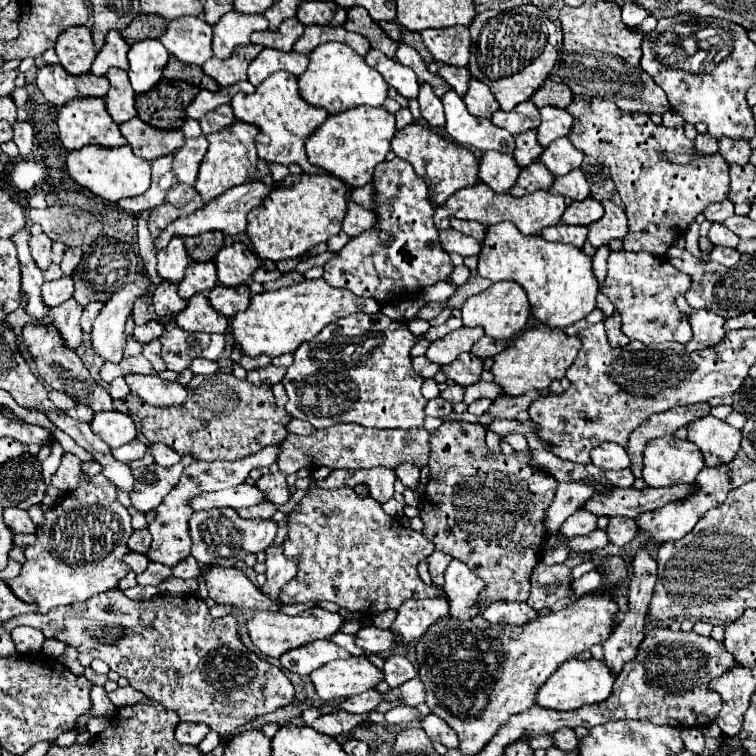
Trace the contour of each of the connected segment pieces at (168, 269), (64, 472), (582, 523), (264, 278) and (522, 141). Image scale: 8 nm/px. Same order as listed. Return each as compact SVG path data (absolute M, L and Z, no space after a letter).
M175 238L165 246L161 252L157 252L157 272L163 280L179 282L185 276L185 268L191 258L187 258L187 250L183 244L183 238Z
M63 454L63 460L61 460L57 472L53 474L51 482L61 492L71 492L71 490L75 490L75 486L81 478L89 478L89 476L79 468L79 458L73 454Z
M577 510L571 518L567 518L563 522L559 532L563 532L569 538L575 538L575 536L587 536L595 528L597 528L597 516L587 512L587 510Z
M259 268L252 274L251 281L263 284L268 281L276 280L279 277L281 277L281 272L279 272L279 270L270 271Z
M527 130L523 134L517 134L515 144L517 146L515 146L513 158L521 168L525 168L531 162L535 162L543 152L543 146L537 142L537 132L535 130Z

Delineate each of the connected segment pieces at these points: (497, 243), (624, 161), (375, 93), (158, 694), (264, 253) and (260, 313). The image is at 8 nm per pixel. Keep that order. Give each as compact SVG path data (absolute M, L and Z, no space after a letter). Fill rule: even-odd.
M513 222L489 226L479 254L479 276L491 282L513 280L529 296L531 314L551 328L567 328L595 308L599 282L593 272L593 258L579 246L553 244L541 236L525 236Z
M575 96L567 112L575 116L571 128L571 142L583 154L593 156L609 166L611 178L625 204L629 218L629 234L623 238L625 250L647 250L663 256L698 214L715 202L723 202L729 194L729 166L721 154L699 158L693 164L671 164L661 158L663 152L687 154L695 150L683 128L665 128L653 124L645 114L625 114L613 102L591 96ZM663 166L663 172L661 172Z
M323 42L309 54L309 66L305 74L299 76L299 92L309 104L321 106L329 114L339 114L361 104L383 106L387 84L379 78L379 72L371 70L363 62L363 56L355 54L349 46L343 46L341 42Z
M115 588L97 594L87 602L59 606L55 610L49 610L47 614L25 614L7 620L1 626L11 632L15 626L21 624L39 628L47 638L61 640L79 652L87 652L93 658L103 660L119 676L125 676L135 690L167 706L167 710L175 710L179 720L203 722L221 736L235 734L241 726L249 724L257 716L275 712L277 708L291 704L295 698L295 688L285 672L259 658L241 642L237 620L231 614L225 618L213 618L205 600L197 596L157 594L151 600L135 602Z
M291 174L277 190L273 190L261 206L253 208L247 216L247 234L255 246L255 252L263 260L287 260L299 258L313 246L327 242L327 238L341 232L343 218L347 216L349 190L335 176L327 174Z
M323 278L303 280L295 286L287 286L277 292L261 292L251 296L251 304L245 312L239 312L231 320L231 332L235 344L247 356L281 356L285 352L295 352L303 342L315 338L325 326L337 322L341 316L353 312L379 312L381 306L373 298L357 298L349 290L339 290L327 286Z

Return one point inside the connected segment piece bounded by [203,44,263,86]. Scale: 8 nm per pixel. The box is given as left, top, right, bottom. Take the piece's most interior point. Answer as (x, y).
(225, 72)

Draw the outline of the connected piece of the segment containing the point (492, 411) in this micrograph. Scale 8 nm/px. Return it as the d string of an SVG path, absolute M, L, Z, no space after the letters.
M543 390L543 394L523 394L519 398L509 398L509 394L501 394L495 400L495 404L479 418L479 424L487 426L487 424L491 424L497 418L515 420L521 410L529 410L531 402L535 402L535 398L541 398L541 396L553 396L553 392L551 390Z

